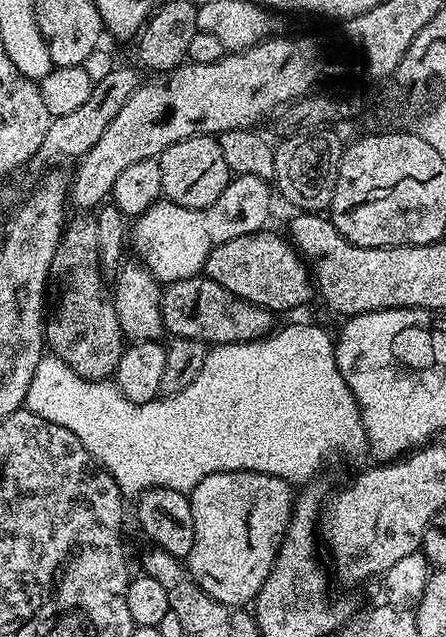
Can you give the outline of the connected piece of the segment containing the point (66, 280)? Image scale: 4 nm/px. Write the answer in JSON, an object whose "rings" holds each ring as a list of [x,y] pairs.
{"rings":[[[75,215],[63,226],[57,251],[53,255],[50,276],[59,284],[59,302],[55,305],[55,317],[45,321],[45,345],[77,375],[90,381],[102,382],[103,377],[114,374],[125,348],[121,323],[117,319],[112,294],[103,284],[105,278],[99,270],[97,223],[87,215]]]}

